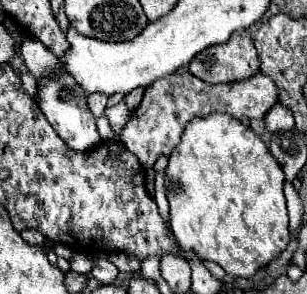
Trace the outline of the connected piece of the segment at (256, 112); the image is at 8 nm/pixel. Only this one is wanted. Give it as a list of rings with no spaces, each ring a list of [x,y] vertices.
[[[182,68],[166,78],[158,78],[146,88],[144,98],[140,106],[132,112],[132,118],[124,126],[120,140],[146,170],[152,170],[158,156],[168,156],[178,146],[184,126],[192,118],[198,116],[204,118],[212,112],[230,114],[238,120],[264,118],[266,110],[270,110],[274,102],[278,102],[276,84],[272,82],[272,78],[266,78],[262,72],[256,72],[248,80],[238,80],[230,84],[208,84],[190,74],[186,68]]]

